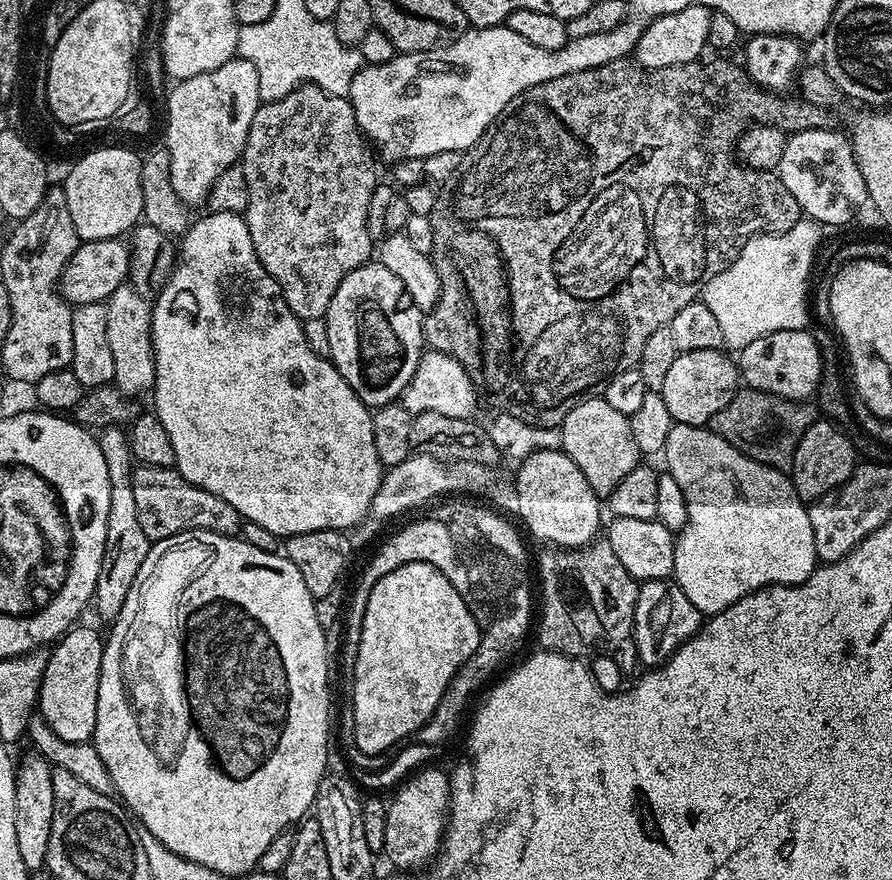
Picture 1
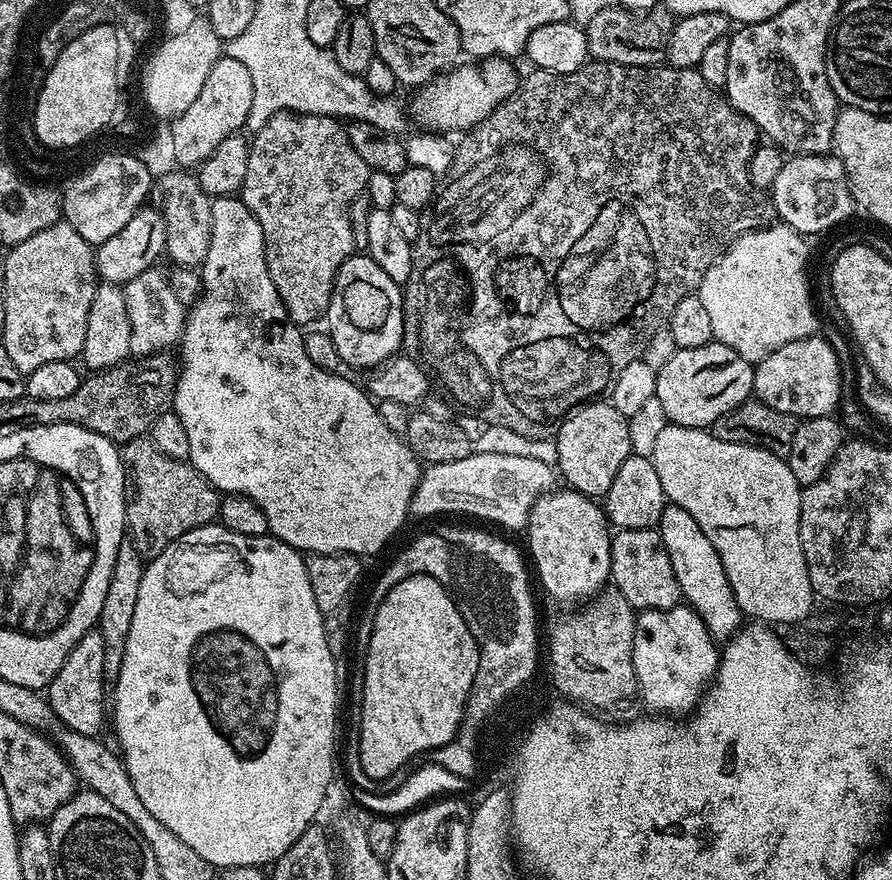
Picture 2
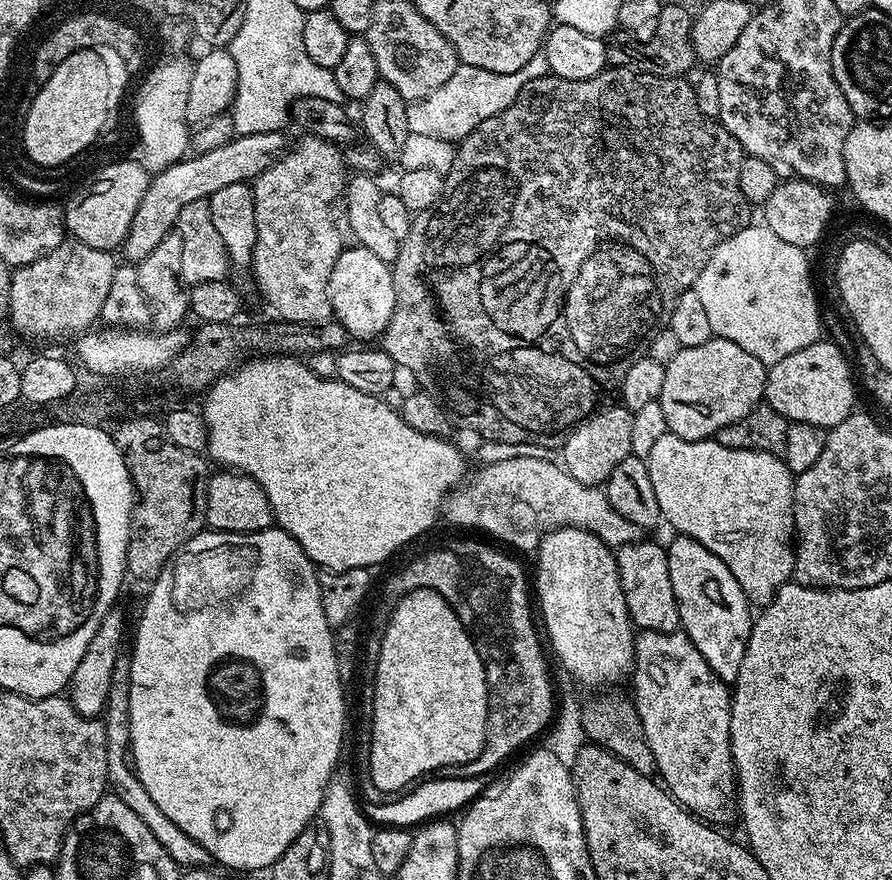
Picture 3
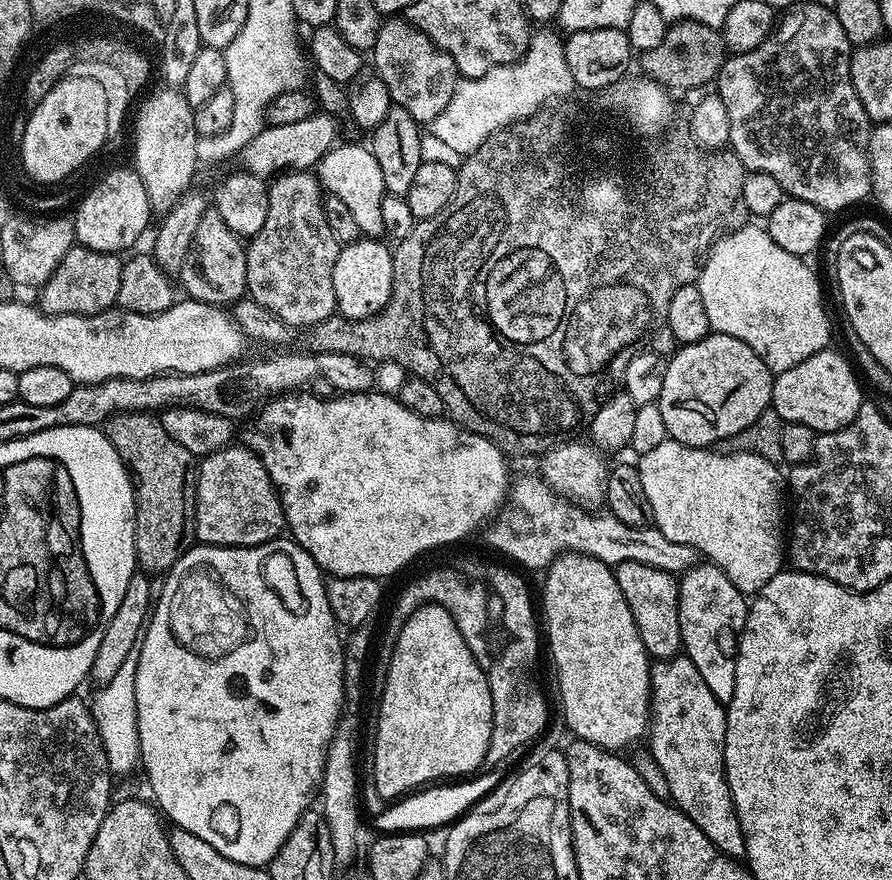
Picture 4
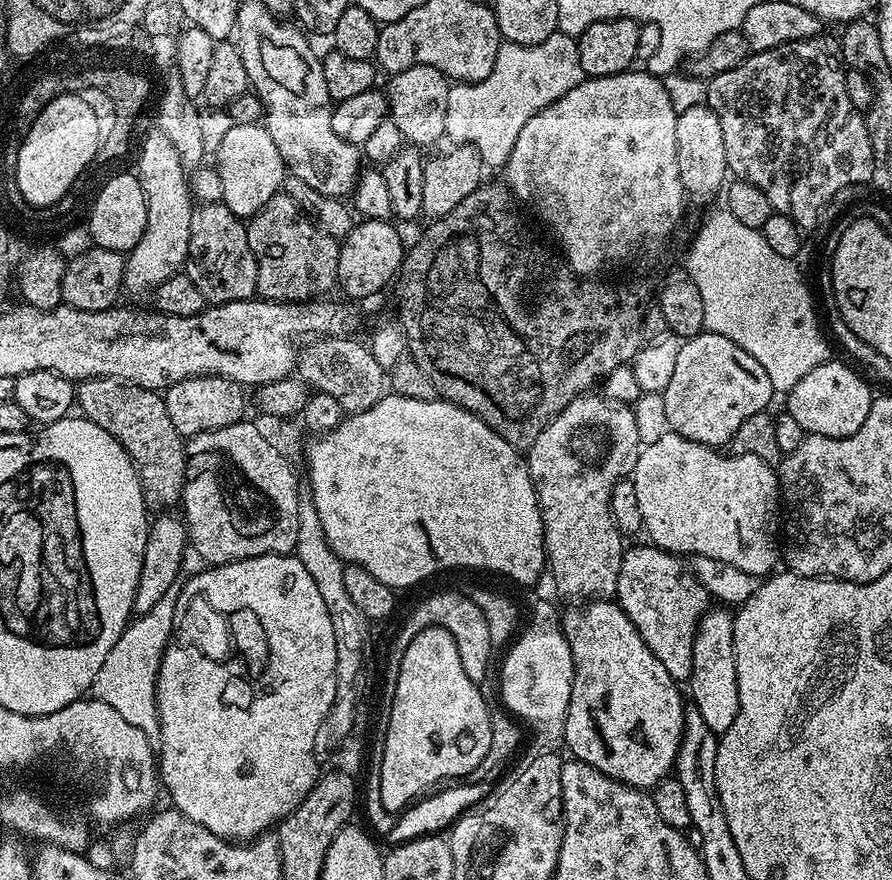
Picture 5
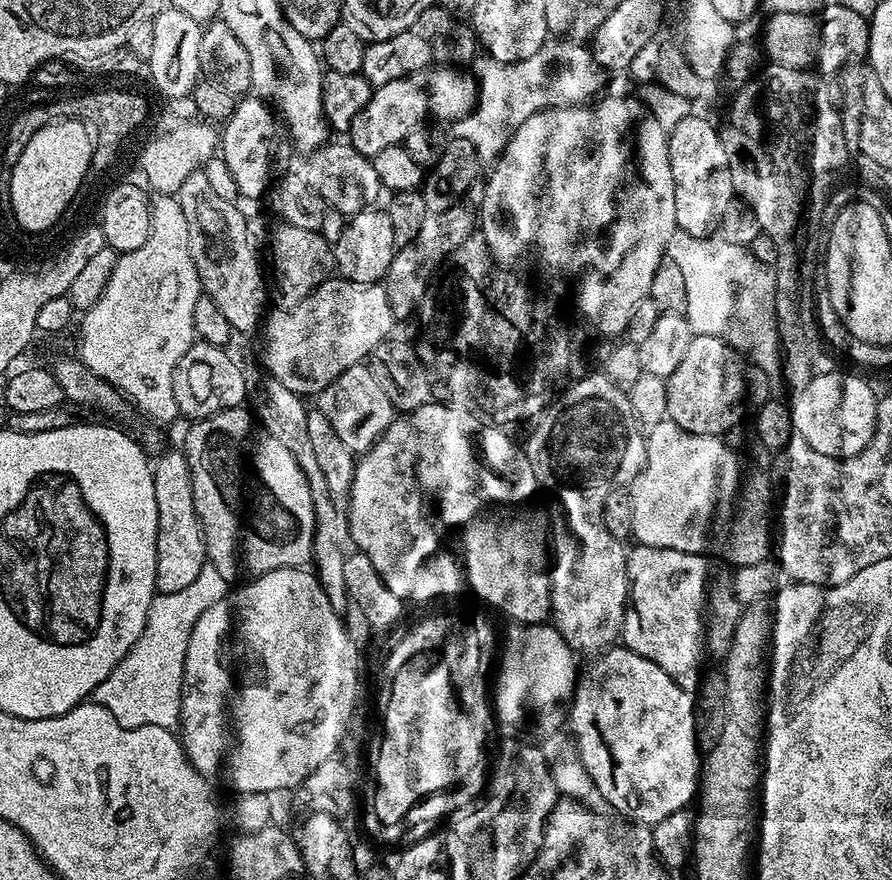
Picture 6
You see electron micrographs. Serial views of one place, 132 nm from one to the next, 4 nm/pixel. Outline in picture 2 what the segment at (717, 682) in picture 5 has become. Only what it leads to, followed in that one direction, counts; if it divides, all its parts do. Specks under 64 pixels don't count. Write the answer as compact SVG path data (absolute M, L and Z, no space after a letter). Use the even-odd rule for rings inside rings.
M665 503L658 531L662 546L666 546L666 554L670 554L670 566L674 566L680 595L688 607L696 611L698 618L702 618L713 640L724 642L735 636L742 627L742 613L726 578L722 558L718 558L718 550L710 546L710 538L702 534L702 526L698 526L698 522L694 522L694 517L688 510L682 510L682 506Z

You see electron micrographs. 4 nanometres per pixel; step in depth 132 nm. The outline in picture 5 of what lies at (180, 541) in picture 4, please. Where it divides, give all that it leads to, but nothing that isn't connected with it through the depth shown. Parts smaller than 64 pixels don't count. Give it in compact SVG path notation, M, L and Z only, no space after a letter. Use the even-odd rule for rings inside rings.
M105 376L81 380L76 384L76 404L83 419L102 426L126 450L136 468L144 492L144 506L152 514L164 514L181 503L186 474L186 440L174 430L163 395L155 388L127 384Z

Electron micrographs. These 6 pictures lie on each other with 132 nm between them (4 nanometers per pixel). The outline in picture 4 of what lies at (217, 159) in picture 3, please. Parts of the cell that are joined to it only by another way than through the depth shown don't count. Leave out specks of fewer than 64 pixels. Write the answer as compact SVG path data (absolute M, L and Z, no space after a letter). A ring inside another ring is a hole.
M316 110L300 122L286 126L264 126L242 153L243 167L255 176L275 178L285 172L306 172L315 169L316 163L337 143L337 117L323 110Z

